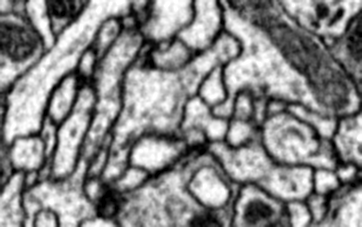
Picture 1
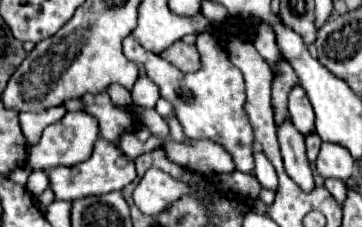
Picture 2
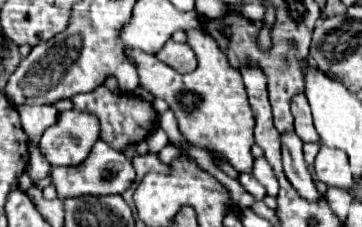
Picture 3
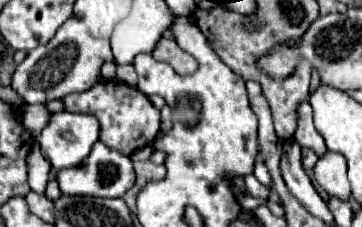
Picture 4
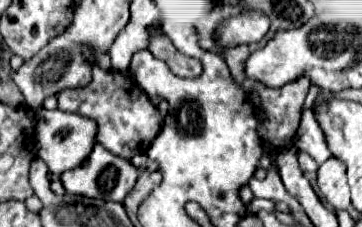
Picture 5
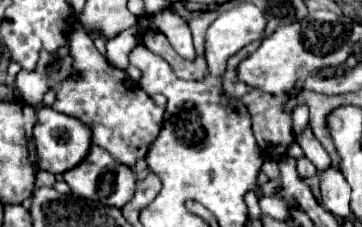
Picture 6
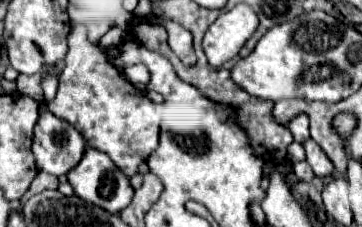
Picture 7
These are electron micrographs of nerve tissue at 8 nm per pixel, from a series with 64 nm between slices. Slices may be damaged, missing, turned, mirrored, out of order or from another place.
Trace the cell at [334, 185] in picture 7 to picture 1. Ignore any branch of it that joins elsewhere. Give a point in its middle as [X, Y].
[26, 154]

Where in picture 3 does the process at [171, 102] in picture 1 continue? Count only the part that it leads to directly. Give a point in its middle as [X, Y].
[212, 108]

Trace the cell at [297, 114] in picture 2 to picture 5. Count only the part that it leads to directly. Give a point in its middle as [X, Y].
[310, 138]

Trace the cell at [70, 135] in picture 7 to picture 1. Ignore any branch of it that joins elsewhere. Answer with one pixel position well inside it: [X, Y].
[288, 142]

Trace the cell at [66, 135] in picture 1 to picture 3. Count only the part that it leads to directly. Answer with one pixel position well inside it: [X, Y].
[297, 172]

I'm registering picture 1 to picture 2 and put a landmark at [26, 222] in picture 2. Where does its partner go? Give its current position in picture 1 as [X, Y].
[335, 222]

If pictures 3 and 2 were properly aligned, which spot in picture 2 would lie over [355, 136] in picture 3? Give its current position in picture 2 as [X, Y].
[355, 136]

